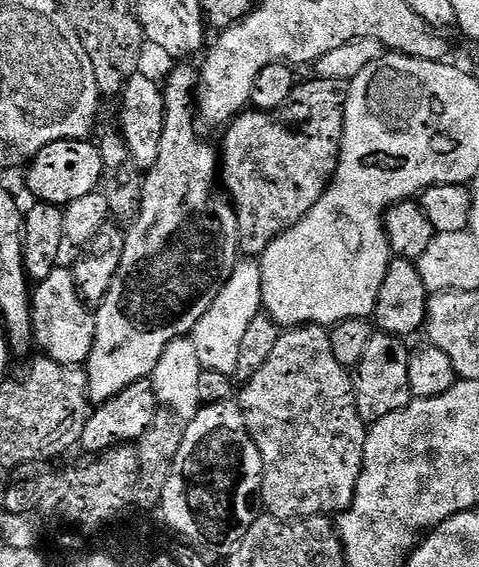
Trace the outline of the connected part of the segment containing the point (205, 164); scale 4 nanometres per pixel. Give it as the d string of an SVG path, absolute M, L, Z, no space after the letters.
M185 117L185 123L187 123L187 127L163 127L159 156L155 164L146 172L143 181L140 215L135 223L126 228L127 240L125 241L125 254L121 257L121 265L113 277L113 285L109 285L109 293L105 293L105 297L97 304L97 310L94 312L95 340L93 341L93 349L89 353L85 364L85 370L87 373L87 398L95 405L117 397L117 393L129 389L129 385L150 380L166 346L173 342L174 339L190 336L191 330L197 325L197 321L201 321L201 317L205 317L209 305L213 305L217 293L221 293L221 289L229 281L236 263L240 262L241 259L241 252L239 250L239 218L230 202L222 194L220 194L221 196L215 195L214 191L215 183L217 187L216 148L214 151L199 136L197 117Z

